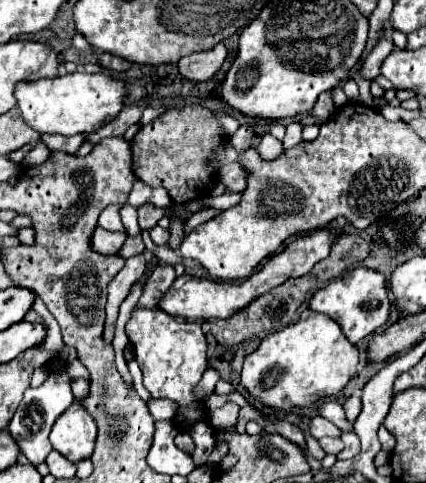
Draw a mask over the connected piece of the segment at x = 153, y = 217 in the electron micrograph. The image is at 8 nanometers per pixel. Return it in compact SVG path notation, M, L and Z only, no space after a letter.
M144 204L137 209L138 224L141 230L150 230L155 227L158 221L165 216L166 208Z

